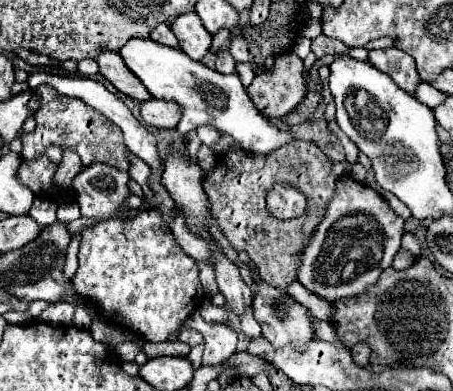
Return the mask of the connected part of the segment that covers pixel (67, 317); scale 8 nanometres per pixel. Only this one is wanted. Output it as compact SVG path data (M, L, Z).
M54 302L48 304L48 308L38 316L40 322L48 322L48 324L70 324L74 316L74 308L66 302Z

